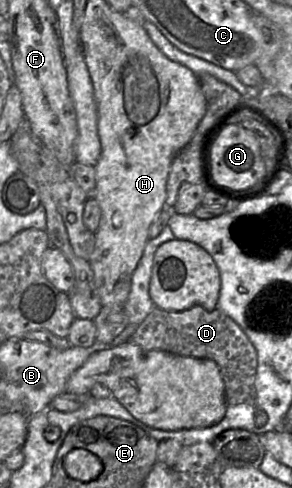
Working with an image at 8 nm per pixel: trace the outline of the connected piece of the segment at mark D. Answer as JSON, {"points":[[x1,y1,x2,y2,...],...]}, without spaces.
{"points":[[193,306,183,311,167,311,154,307,137,326,130,341,145,350,162,350,214,361,224,382,227,405,243,404,255,397,256,349,239,325,219,308,206,310]]}

